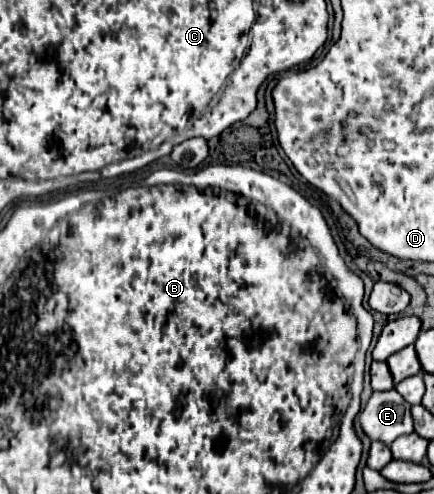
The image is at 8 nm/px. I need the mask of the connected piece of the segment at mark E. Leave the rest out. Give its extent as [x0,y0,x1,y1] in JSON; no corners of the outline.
[359,389,413,445]

